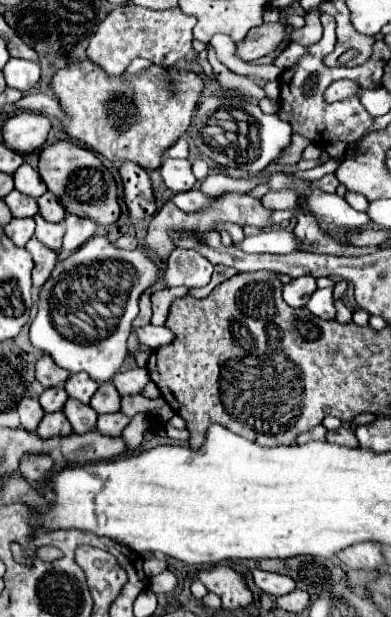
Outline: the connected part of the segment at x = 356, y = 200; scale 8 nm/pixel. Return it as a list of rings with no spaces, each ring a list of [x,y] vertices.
[[[348,192],[346,194],[346,200],[348,200],[348,204],[352,206],[352,208],[356,208],[356,210],[366,210],[368,208],[368,200],[362,196],[362,194],[358,194],[358,192]]]

